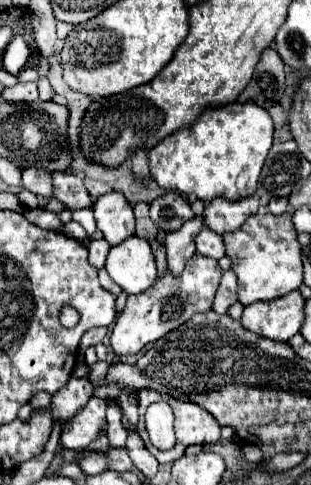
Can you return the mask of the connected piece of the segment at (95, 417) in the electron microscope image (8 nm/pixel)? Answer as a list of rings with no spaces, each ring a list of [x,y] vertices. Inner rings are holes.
[[[90,398],[90,402],[66,424],[60,434],[62,448],[68,450],[82,450],[88,448],[92,440],[96,440],[106,428],[104,418],[104,400]]]

